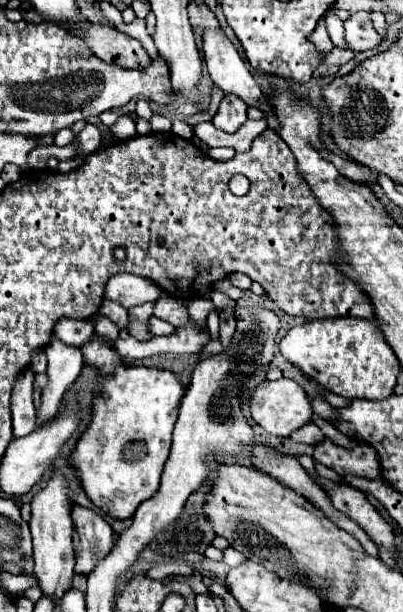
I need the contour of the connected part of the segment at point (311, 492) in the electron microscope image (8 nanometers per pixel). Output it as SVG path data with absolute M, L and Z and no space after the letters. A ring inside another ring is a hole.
M254 446L254 466L258 468L258 470L262 470L262 472L266 472L266 474L270 474L270 476L274 476L280 484L284 484L284 486L288 486L288 488L292 488L294 492L298 492L300 496L304 496L308 502L312 502L318 510L322 510L324 512L324 516L326 518L330 518L338 528L342 528L342 530L346 530L348 534L352 534L360 544L362 544L362 548L370 554L370 556L378 557L380 556L380 550L378 550L378 546L376 546L376 542L374 540L370 540L370 536L352 520L352 518L348 518L346 514L340 514L334 506L332 506L332 502L330 502L330 498L328 498L328 494L308 476L308 472L300 466L300 462L294 458L294 456L284 456L284 454L278 454L278 452L274 452L274 450L270 450L270 448L266 448L266 446Z

